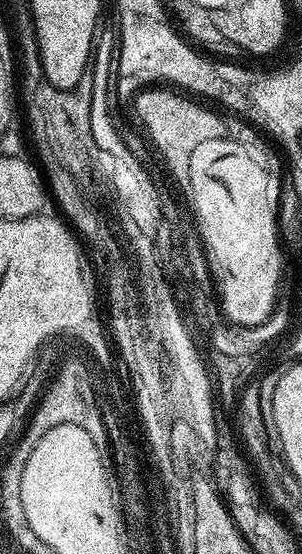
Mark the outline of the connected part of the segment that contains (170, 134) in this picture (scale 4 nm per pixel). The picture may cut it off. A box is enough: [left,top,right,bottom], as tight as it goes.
[137,90,227,185]

